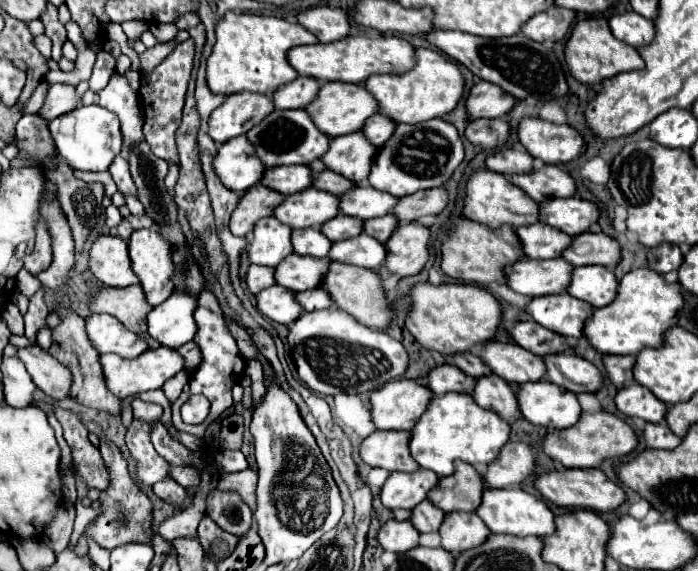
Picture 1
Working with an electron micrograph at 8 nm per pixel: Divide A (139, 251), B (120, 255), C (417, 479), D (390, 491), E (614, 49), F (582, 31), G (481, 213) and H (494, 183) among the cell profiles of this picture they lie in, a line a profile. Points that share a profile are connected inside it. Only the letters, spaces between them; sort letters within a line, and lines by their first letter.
A
B
C D
E F
G H

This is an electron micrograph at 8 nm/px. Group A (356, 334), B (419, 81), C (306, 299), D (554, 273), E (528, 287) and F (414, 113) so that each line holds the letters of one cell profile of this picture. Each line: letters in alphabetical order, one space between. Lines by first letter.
A
B F
C
D E

